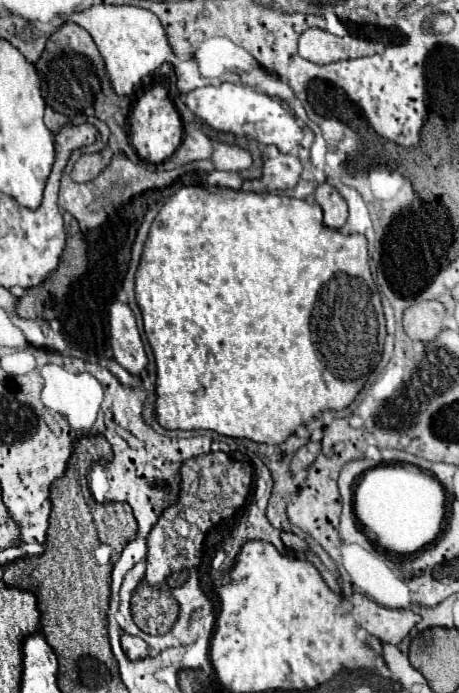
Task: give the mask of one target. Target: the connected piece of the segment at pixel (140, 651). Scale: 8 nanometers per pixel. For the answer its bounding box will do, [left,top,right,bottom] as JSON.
[122,633,150,661]

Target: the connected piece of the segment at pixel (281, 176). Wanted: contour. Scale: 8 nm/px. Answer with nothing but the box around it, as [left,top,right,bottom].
[244,147,302,191]

